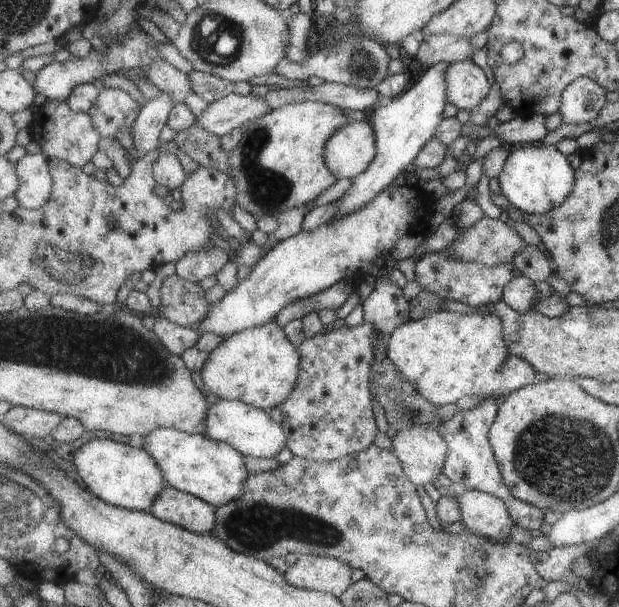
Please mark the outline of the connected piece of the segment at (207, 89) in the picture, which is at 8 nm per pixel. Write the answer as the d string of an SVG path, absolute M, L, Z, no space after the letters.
M192 70L189 73L189 78L194 92L208 104L221 100L233 93L241 96L250 95L251 90L253 90L253 86L248 81L234 83L223 77L202 73L197 70Z

